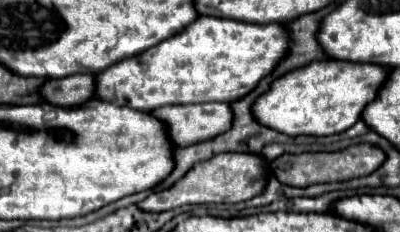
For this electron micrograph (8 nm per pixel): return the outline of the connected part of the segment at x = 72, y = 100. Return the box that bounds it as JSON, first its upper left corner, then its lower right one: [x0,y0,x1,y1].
[41,74,95,106]

